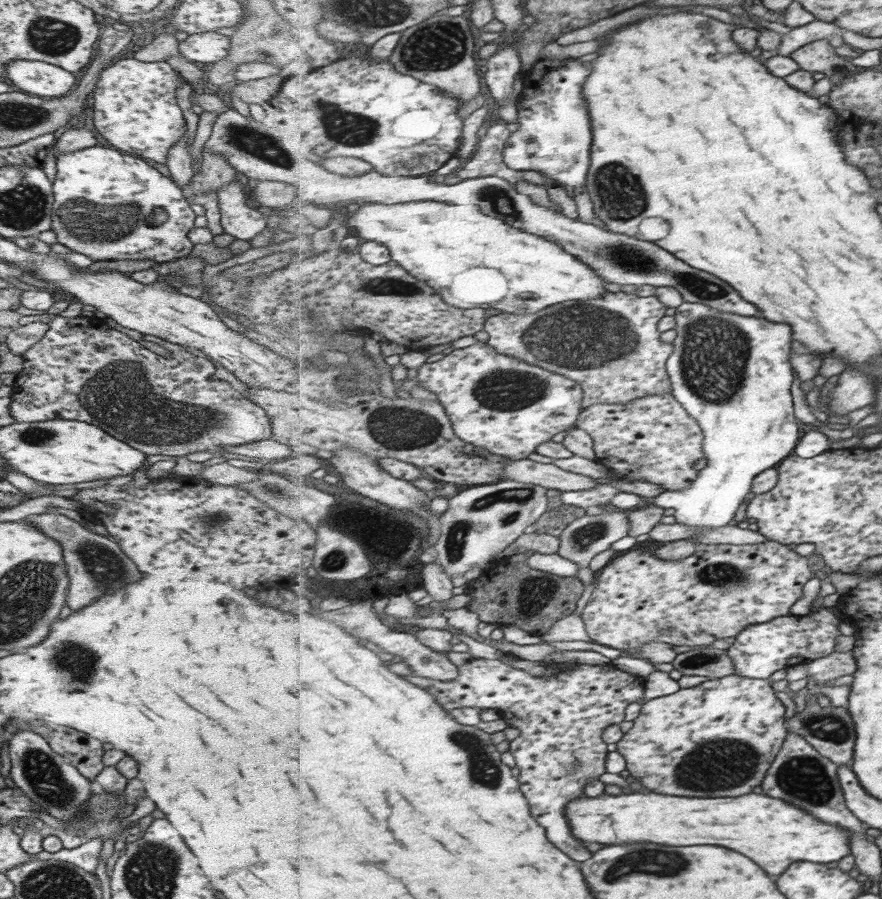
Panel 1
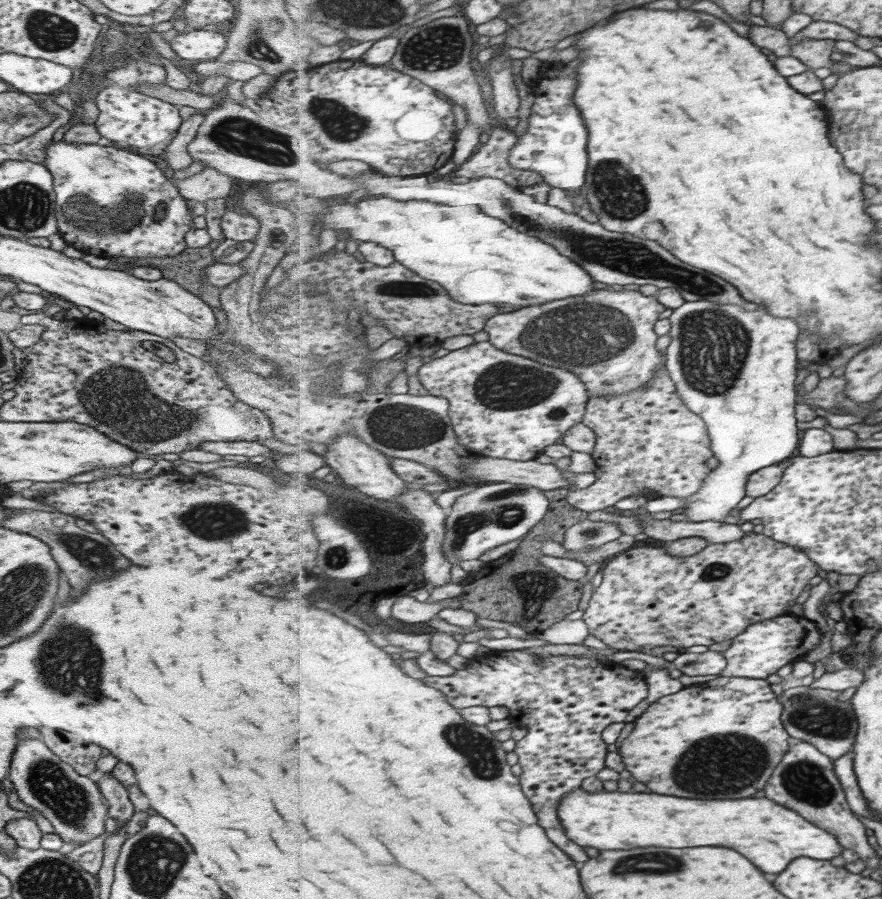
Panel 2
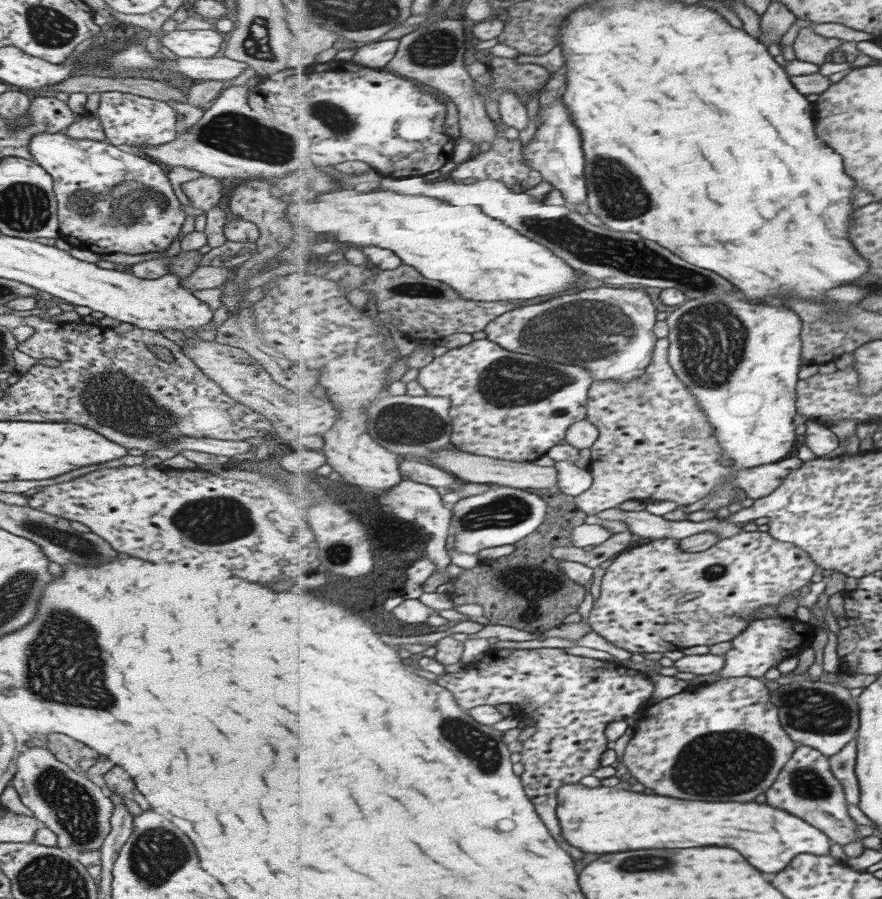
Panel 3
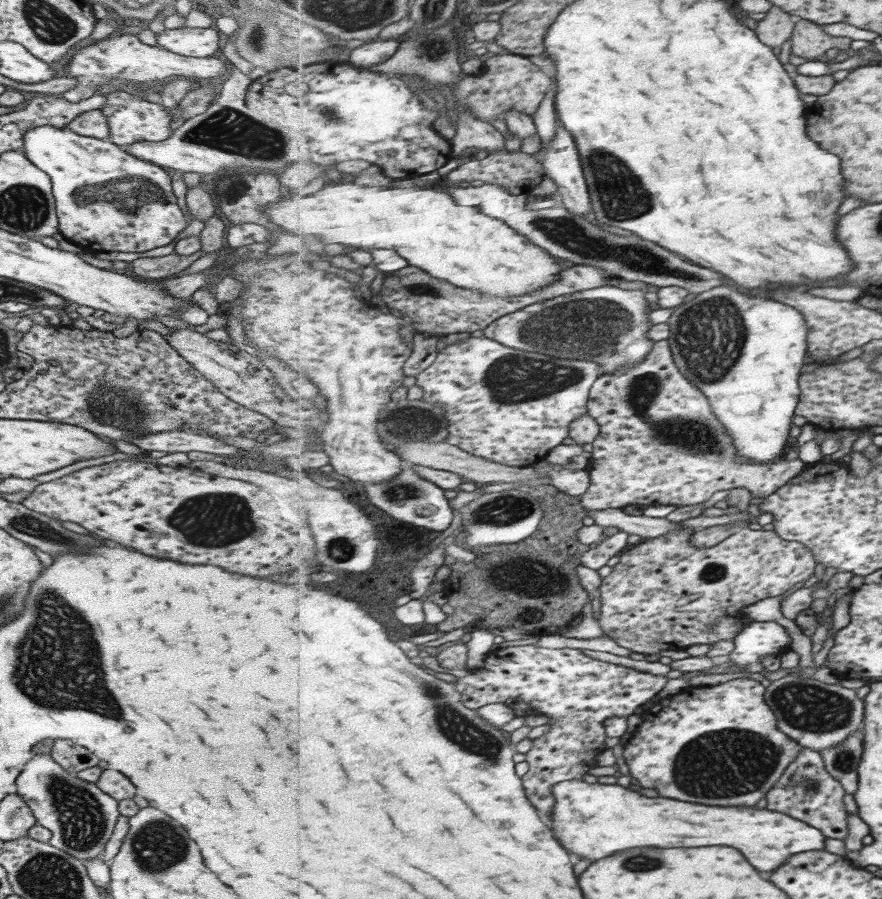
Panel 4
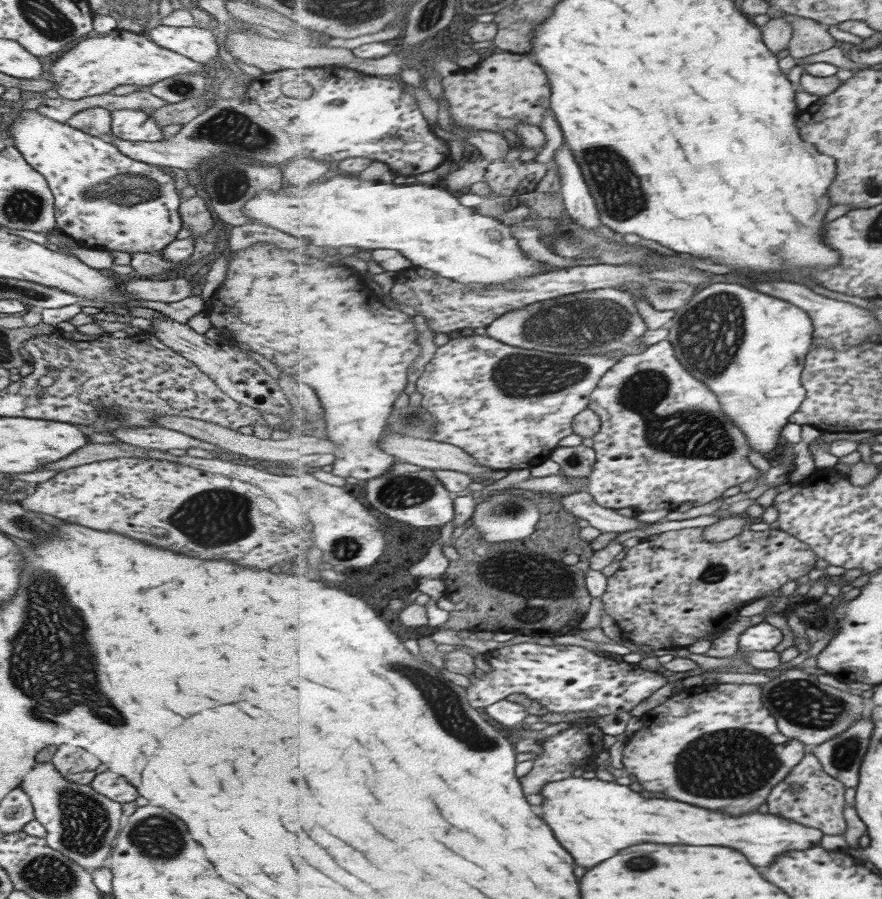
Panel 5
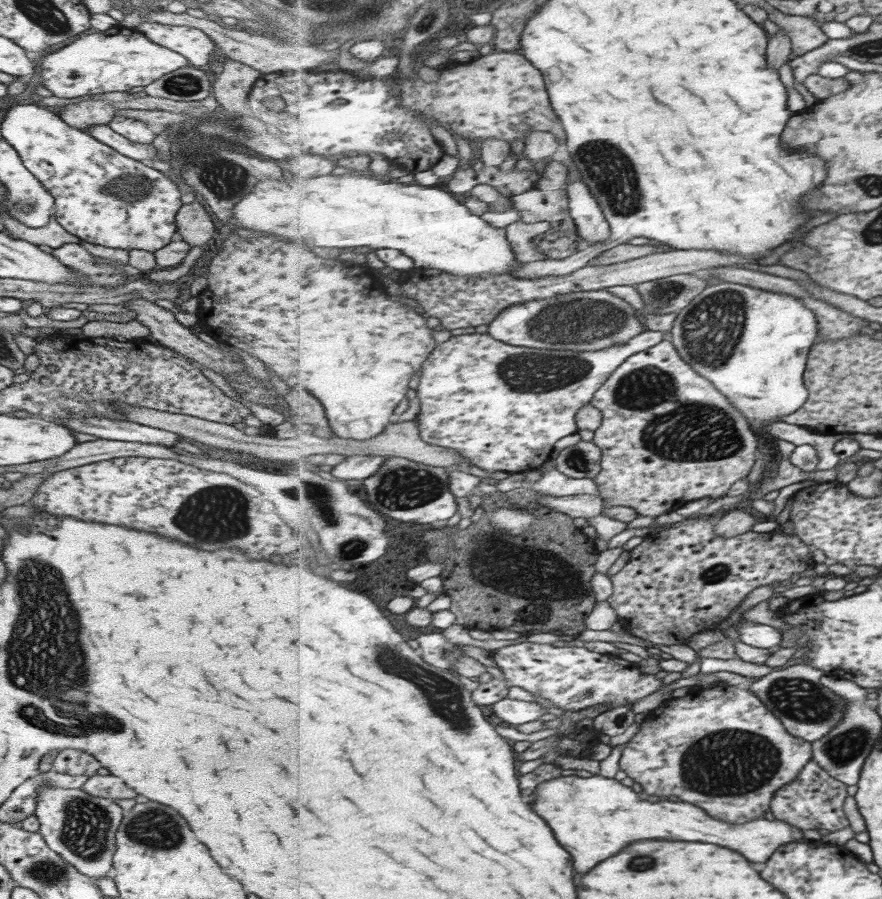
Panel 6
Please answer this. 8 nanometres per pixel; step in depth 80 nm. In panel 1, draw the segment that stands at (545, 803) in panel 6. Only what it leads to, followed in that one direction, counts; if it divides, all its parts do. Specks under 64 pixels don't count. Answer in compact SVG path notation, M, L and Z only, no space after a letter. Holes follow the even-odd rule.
M603 794L599 798L577 798L575 802L567 804L567 819L571 822L573 834L583 842L599 842L599 844L635 844L635 842L653 842L653 844L667 844L667 846L699 846L699 844L713 844L713 846L727 846L731 850L739 850L741 854L747 854L749 858L755 858L755 862L759 862L759 866L763 866L763 870L767 870L769 874L783 874L793 862L799 860L811 860L811 862L823 862L829 864L838 862L841 858L845 858L848 854L852 854L851 842L852 834L847 829L837 828L837 826L829 826L813 816L809 816L807 812L799 810L797 806L779 800L779 798L771 798L765 794L749 794L749 796L741 796L741 798L677 798L677 796L667 796L667 794L619 794L619 796L611 796L611 794Z

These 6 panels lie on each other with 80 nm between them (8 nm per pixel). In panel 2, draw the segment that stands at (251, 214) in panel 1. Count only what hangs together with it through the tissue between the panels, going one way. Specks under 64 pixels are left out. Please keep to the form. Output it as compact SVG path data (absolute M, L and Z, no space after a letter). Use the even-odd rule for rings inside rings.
M238 208L224 209L220 227L225 239L237 242L254 241L259 228L257 220L251 214L244 214Z

